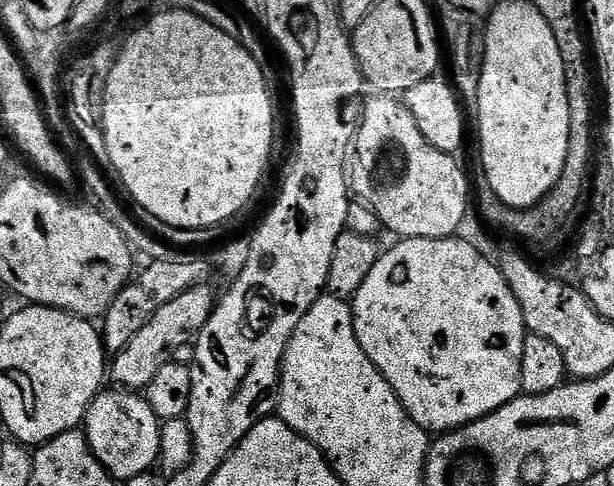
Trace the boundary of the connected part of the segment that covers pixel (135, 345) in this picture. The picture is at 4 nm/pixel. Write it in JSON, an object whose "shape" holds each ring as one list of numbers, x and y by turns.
{"shape":[[204,287,191,288,178,294,178,298,166,302,166,306,162,306,162,310,154,313,150,322,146,322,146,326,142,326,142,330,138,330,138,334,130,338,130,346,126,346,111,357,110,380,111,383,112,380,116,383,113,385,124,390,147,389,148,383,154,379,154,374,158,374,162,366,170,363,174,350,178,346,186,346,195,341,206,326,206,322,212,317,212,311,216,309,218,303,217,293,214,294]]}

